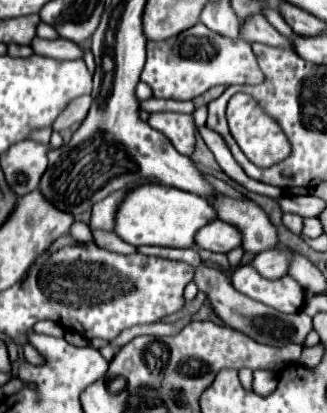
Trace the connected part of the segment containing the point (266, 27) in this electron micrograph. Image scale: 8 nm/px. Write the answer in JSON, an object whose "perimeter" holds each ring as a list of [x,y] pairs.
{"perimeter":[[[256,16],[256,20],[248,20],[248,24],[244,24],[244,36],[248,36],[248,42],[260,42],[276,48],[294,50],[294,40],[282,36],[264,16]]]}

